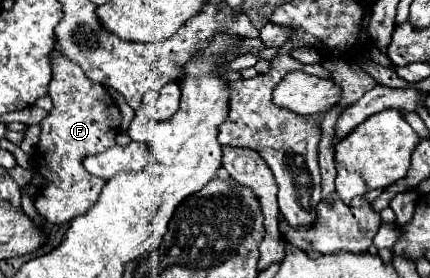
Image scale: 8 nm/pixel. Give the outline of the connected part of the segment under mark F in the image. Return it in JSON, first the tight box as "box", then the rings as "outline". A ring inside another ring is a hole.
{"box":[32,45,122,227],"outline":[[[58,45],[48,57],[52,69],[48,95],[54,107],[40,121],[40,143],[32,153],[36,173],[44,179],[38,187],[34,205],[50,225],[62,227],[74,217],[88,213],[98,201],[106,181],[92,177],[82,167],[82,161],[116,145],[116,129],[120,127],[122,115],[116,101],[106,93],[106,87],[90,81],[84,71],[80,71],[78,65],[58,49]]]}

